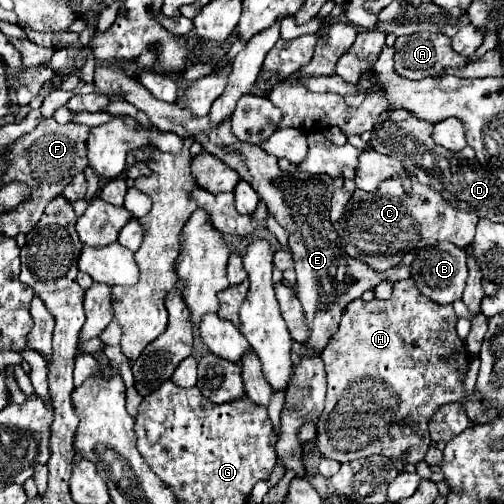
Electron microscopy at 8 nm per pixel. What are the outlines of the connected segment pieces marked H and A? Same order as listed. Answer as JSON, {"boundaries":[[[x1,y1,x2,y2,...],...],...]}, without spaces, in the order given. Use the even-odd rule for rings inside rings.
{"boundaries":[[[411,280,393,282,393,294,387,300,373,298,371,302,353,300,341,318,341,328,331,336,321,352,327,372,327,402,317,420,317,450,323,458,351,462,381,454,403,464,417,464,429,450,427,424,437,408,465,398,463,378,469,364,469,354,463,340,455,332,457,316,453,306,433,304,413,288]],[[417,32,395,40,395,72,403,78,421,80,437,76,445,66,461,68,467,58,453,52,449,36]]]}

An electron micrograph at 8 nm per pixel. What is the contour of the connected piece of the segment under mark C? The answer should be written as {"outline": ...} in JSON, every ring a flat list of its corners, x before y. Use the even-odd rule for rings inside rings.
{"outline":[[385,180,373,194,355,190,345,208,345,216,335,224,335,230,349,256,365,260,373,270,387,270,397,266,407,252,431,246,433,242,449,240,455,246,465,248,475,236,477,222,477,214,455,210,429,186,413,182,413,192,407,194,397,180]]}

